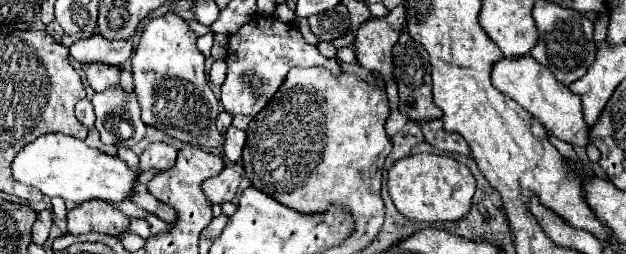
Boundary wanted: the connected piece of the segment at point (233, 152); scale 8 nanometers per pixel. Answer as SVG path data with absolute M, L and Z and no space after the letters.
M231 126L231 128L225 132L225 156L227 156L231 162L241 160L243 146L245 146L245 132Z

